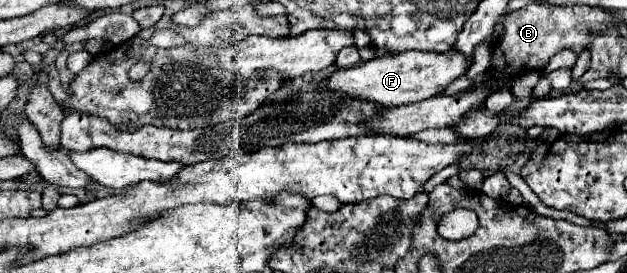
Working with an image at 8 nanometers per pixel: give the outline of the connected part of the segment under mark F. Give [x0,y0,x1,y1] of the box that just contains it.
[325,49,471,107]

